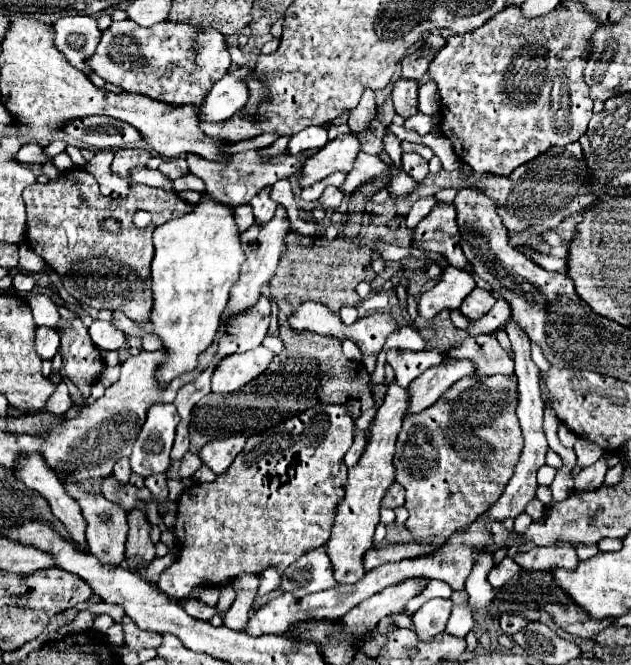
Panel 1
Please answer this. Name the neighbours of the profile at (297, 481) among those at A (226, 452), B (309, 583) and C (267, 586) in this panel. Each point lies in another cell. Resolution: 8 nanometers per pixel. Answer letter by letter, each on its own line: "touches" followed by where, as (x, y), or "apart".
A: touches (233, 458)
B: touches (301, 556)
C: touches (269, 568)

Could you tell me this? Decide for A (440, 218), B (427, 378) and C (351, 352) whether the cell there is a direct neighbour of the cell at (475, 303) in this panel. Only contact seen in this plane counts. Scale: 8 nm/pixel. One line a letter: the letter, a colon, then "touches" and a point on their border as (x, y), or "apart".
A: touches (484, 289)
B: apart
C: apart

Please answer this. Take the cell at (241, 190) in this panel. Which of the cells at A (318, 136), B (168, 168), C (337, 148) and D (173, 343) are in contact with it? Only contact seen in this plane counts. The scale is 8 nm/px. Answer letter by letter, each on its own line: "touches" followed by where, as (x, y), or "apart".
A: touches (294, 154)
B: touches (187, 164)
C: touches (303, 166)
D: touches (223, 204)

